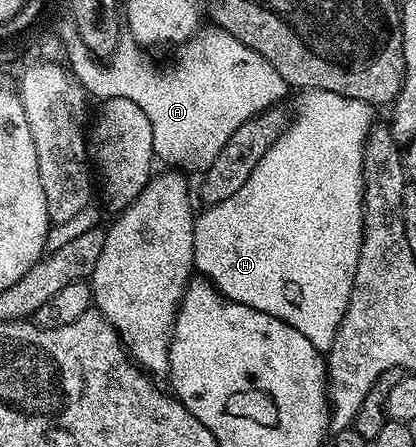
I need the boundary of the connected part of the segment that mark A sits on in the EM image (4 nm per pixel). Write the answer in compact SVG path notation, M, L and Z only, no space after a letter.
M217 27L209 28L203 28L189 41L177 46L175 53L178 54L174 57L171 69L157 69L146 58L147 50L133 39L122 39L105 63L96 59L80 39L70 41L66 53L70 72L86 88L91 98L132 99L132 103L136 103L136 107L140 107L140 111L148 115L148 123L152 123L152 147L159 162L167 161L170 164L167 166L177 167L191 174L198 173L197 175L205 174L206 169L212 167L216 155L220 155L228 139L232 139L232 131L236 131L240 123L248 123L248 119L252 119L257 113L277 106L281 102L278 100L288 93L284 75L280 75L280 71L276 71L276 67L272 67L272 63L268 63L264 55L252 51L252 47L244 47L244 43L240 43L240 39L236 39L228 31Z

